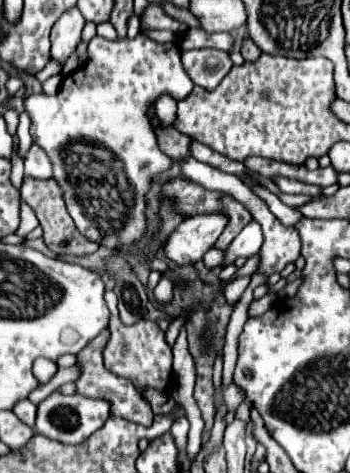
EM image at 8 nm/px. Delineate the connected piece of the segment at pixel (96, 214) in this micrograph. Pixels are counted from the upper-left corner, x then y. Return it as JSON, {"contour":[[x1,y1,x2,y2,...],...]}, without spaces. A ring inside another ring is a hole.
{"contour":[[94,36,88,44,88,62,82,64,76,72,68,74,54,96,40,92,24,98,24,110,32,120,30,134,34,142,48,154,52,162,52,178,62,190,68,214,72,216,80,234,90,238,90,242,98,242,98,246,106,248,110,248,110,242,118,242,116,248,128,250,146,236,146,192,150,190,150,182,156,174,172,168,172,160,162,154,158,146,156,130,148,112,156,104,158,96,188,96,192,88,194,82,188,78,180,62,178,44,160,44,150,40,148,36,136,36,136,40,116,42],[96,148,108,150,110,158,100,158,100,172,80,172,92,170,94,164,98,168,98,162,94,160,98,154]]}

